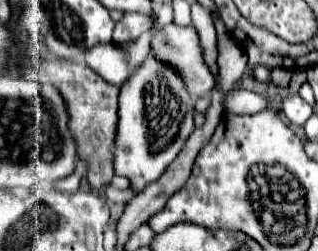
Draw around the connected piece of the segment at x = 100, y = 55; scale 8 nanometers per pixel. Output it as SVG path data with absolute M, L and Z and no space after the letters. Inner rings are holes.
M152 28L152 32L144 32L138 40L127 44L98 44L96 48L90 48L86 52L86 64L110 84L120 86L150 54L150 42L154 32L156 28Z

